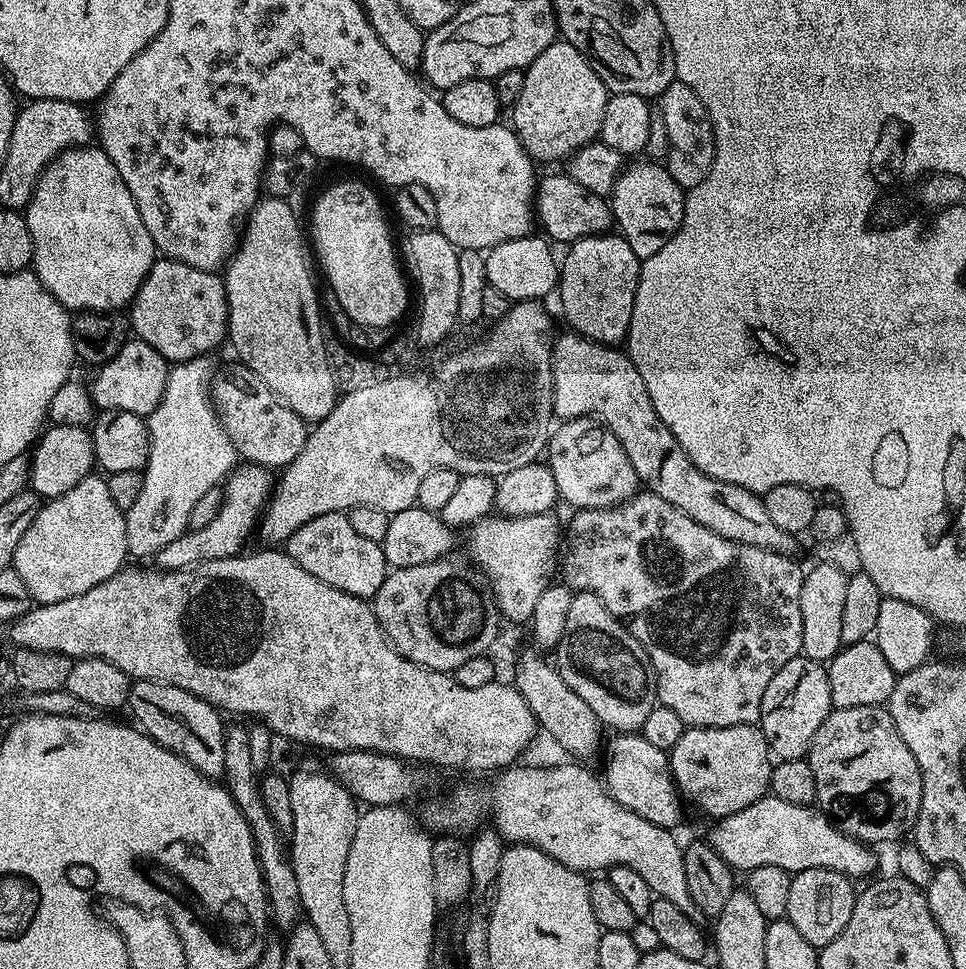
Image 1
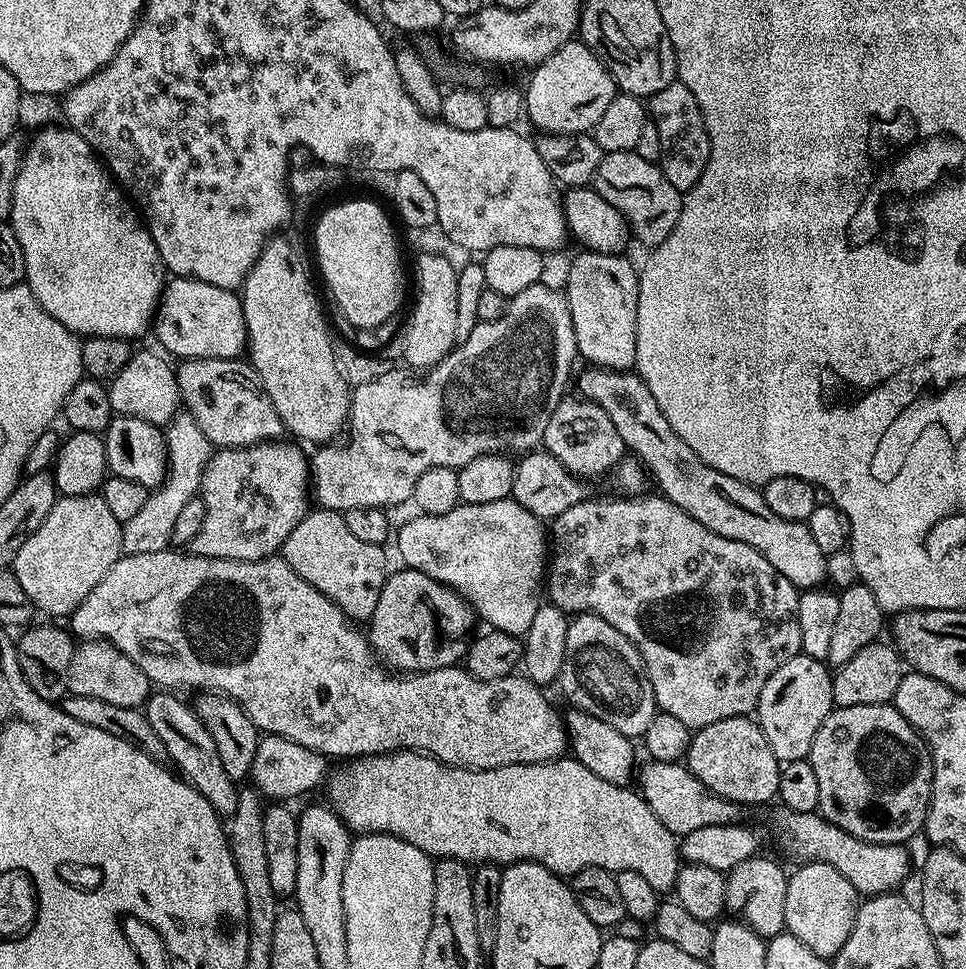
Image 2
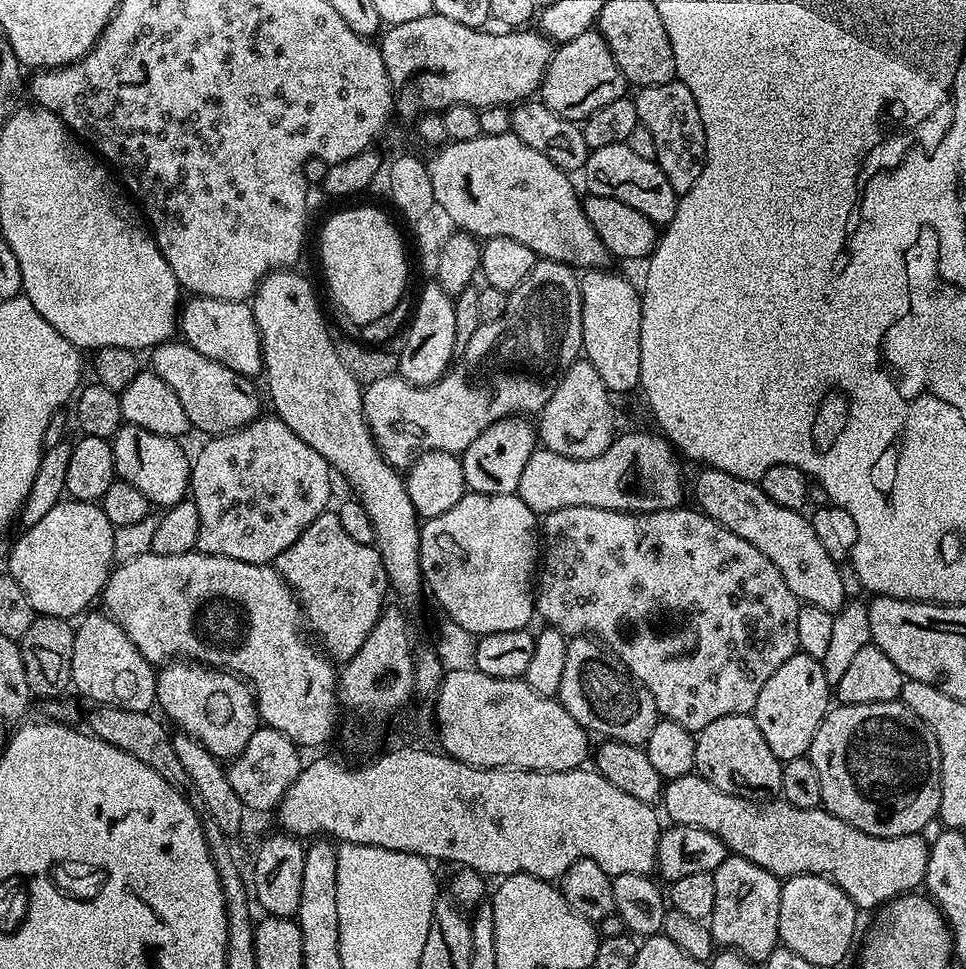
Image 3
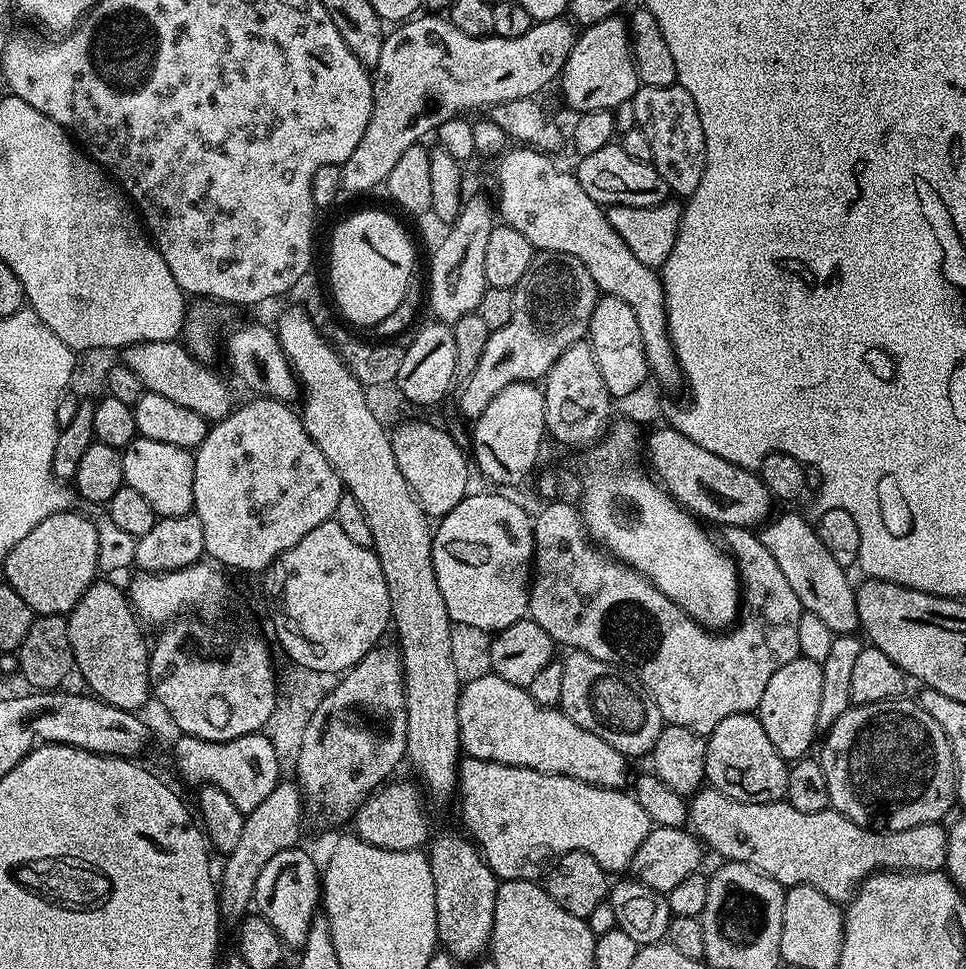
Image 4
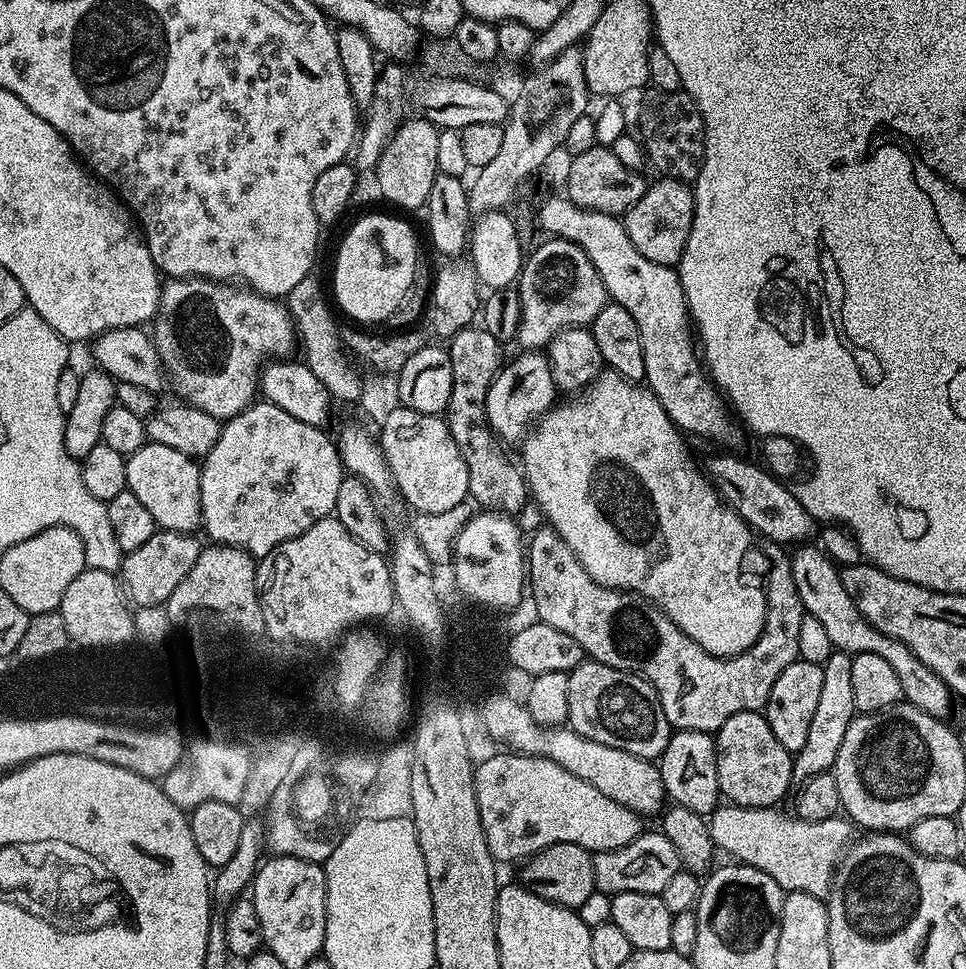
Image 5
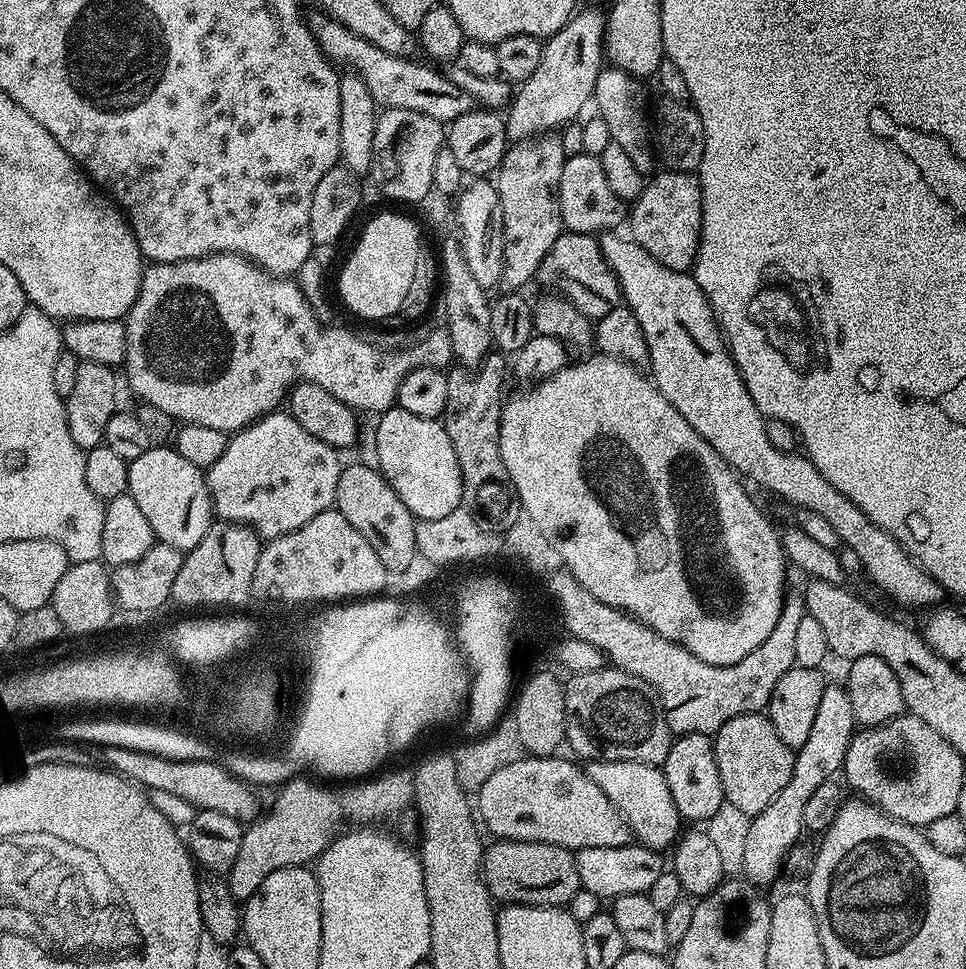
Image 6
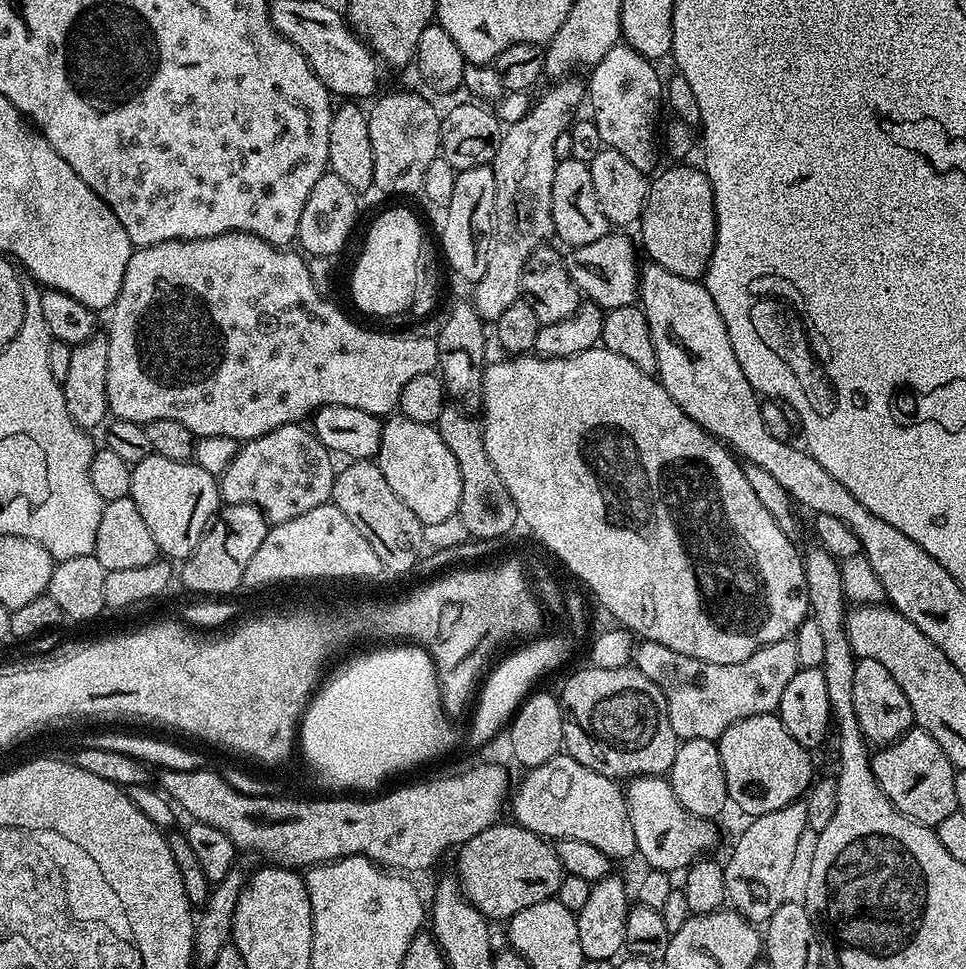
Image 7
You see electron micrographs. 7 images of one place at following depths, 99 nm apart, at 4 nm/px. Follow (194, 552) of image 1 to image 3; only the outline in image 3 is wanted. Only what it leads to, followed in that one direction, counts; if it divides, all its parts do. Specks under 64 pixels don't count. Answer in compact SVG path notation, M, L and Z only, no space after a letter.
M261 414L244 428L225 432L222 436L214 436L205 439L205 441L205 444L200 448L200 453L194 456L190 464L190 498L198 506L198 518L200 519L198 542L196 543L196 548L199 551L215 556L234 558L238 562L272 564L280 557L282 550L294 546L294 542L302 534L302 530L306 530L306 526L310 526L310 522L314 522L314 518L329 511L328 499L332 496L333 469L324 461L322 454L318 454L318 450L306 446L306 442L302 442L302 438L298 438L298 434L294 434L294 430L290 430L290 426L286 426L286 422L282 422L276 415Z

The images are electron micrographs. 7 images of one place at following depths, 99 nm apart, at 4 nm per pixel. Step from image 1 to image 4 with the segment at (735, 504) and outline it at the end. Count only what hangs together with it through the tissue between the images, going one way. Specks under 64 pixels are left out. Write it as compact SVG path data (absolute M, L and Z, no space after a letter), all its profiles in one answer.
M784 512L778 516L769 519L759 529L758 535L762 546L774 554L774 562L778 562L778 570L782 570L794 594L798 594L798 602L805 612L818 614L833 634L855 633L860 628L860 619L856 588L848 581L849 573L838 566L834 558L830 558L826 546L822 546L822 538L818 538L815 527L809 521L807 524L796 512Z

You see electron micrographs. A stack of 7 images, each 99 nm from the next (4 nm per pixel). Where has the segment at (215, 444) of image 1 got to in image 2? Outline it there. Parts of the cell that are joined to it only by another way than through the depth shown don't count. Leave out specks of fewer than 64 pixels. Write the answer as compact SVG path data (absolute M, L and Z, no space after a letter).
M177 414L166 425L168 451L168 474L159 488L149 491L146 504L130 522L122 525L124 533L122 542L127 555L154 554L165 551L172 544L174 522L186 506L186 502L197 499L200 483L204 477L204 468L212 459L214 445L198 430L198 422L187 414Z

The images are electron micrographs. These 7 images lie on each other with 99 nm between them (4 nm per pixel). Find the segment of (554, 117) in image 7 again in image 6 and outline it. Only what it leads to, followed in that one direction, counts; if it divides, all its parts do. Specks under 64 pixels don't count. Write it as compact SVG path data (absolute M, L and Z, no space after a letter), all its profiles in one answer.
M541 134L535 138L513 143L504 154L504 160L494 176L504 223L504 269L499 282L501 289L524 290L528 283L533 283L542 258L546 258L550 246L554 246L554 242L564 228L564 219L560 217L558 182L562 178L562 166L565 159L559 135L556 134Z

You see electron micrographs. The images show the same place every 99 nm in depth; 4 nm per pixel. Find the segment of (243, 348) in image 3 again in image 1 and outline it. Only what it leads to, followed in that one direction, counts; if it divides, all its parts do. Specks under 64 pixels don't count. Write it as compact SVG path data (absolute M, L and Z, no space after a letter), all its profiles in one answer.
M167 258L157 259L152 265L150 274L146 274L146 278L140 283L140 288L136 292L136 296L132 299L130 305L130 328L134 333L135 339L146 342L150 346L154 346L154 350L158 350L158 354L162 354L169 362L179 362L181 360L192 360L195 356L208 356L212 351L219 346L220 343L225 343L228 335L228 303L226 302L226 290L224 289L224 281L216 272L207 272L206 270L198 270L194 266L186 266L177 260Z

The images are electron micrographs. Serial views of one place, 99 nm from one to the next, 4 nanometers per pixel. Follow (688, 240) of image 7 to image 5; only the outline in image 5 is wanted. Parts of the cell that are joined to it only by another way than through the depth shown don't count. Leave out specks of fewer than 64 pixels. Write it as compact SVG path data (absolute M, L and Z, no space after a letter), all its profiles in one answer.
M653 179L647 190L623 213L624 229L630 234L630 242L638 246L638 254L669 266L679 265L686 238L690 238L690 226L694 218L694 192L683 180Z

